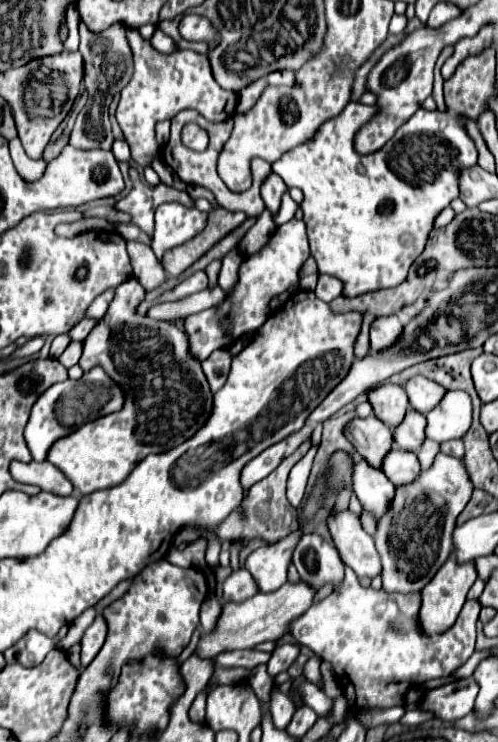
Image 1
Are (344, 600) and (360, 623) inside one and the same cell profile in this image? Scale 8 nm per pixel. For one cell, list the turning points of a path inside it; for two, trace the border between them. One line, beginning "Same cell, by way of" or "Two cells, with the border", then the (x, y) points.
Same cell, by way of (355, 612)

